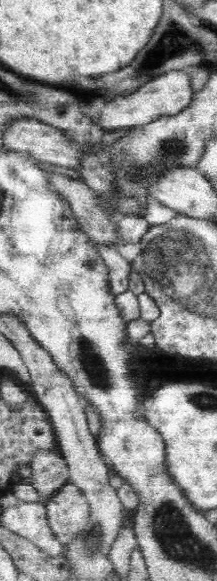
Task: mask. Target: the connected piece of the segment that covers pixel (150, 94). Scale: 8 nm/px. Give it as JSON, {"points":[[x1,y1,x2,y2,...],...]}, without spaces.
{"points":[[174,70,153,78,129,95,108,98,107,100,104,97,94,96,94,100,90,102,88,117,91,120,96,118,98,126,102,126,106,130,118,130,118,128,139,127,142,124,154,122,161,116,178,114,192,102,194,91,190,87,190,79,191,75,188,72]]}

